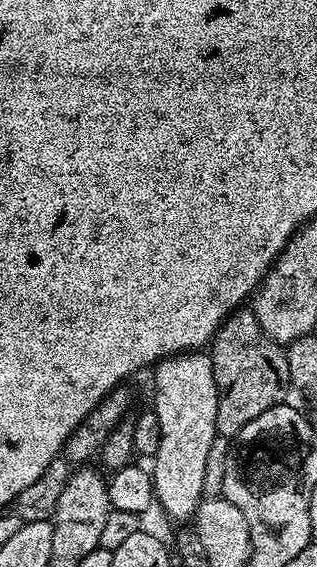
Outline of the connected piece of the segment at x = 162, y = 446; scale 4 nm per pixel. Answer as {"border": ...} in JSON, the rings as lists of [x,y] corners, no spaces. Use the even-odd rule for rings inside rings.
{"border":[[[207,351],[180,352],[176,356],[167,356],[155,365],[156,405],[154,411],[158,426],[162,426],[162,442],[158,442],[158,454],[151,461],[152,485],[156,491],[155,503],[172,520],[191,521],[196,515],[196,507],[205,499],[206,457],[210,446],[214,446],[216,437],[216,419],[218,418],[218,390],[214,382],[212,358]]]}

